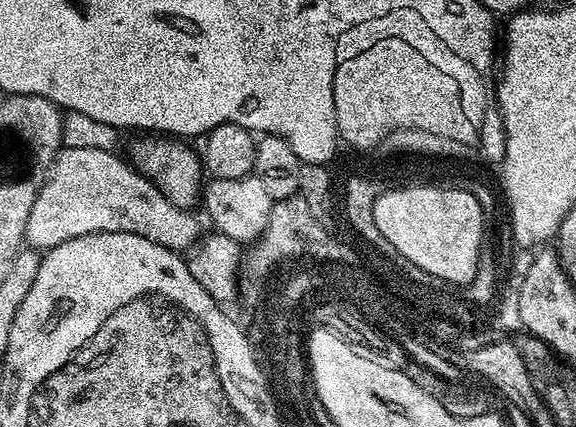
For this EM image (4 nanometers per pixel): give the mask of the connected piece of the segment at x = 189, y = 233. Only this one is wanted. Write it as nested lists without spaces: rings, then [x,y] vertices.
[[[63,147],[57,153],[47,180],[38,190],[25,226],[25,243],[29,247],[46,252],[60,242],[88,233],[134,233],[177,252],[189,251],[199,241],[202,230],[192,216],[194,214],[189,209],[176,207],[151,180],[116,155],[104,149],[74,147]]]

